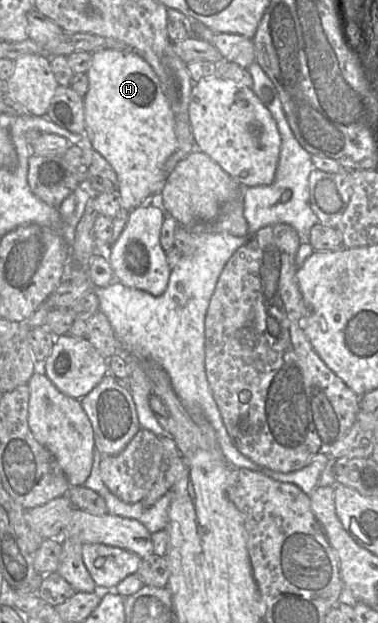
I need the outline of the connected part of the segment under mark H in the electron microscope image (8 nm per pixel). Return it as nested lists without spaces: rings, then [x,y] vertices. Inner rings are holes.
[[[105,49],[92,53],[91,65],[86,72],[88,91],[83,98],[86,136],[116,173],[120,195],[120,211],[113,220],[113,234],[108,242],[112,246],[122,233],[131,211],[148,203],[154,194],[162,192],[167,174],[164,164],[171,156],[178,141],[175,133],[175,116],[165,98],[159,79],[151,66],[132,50]]]

